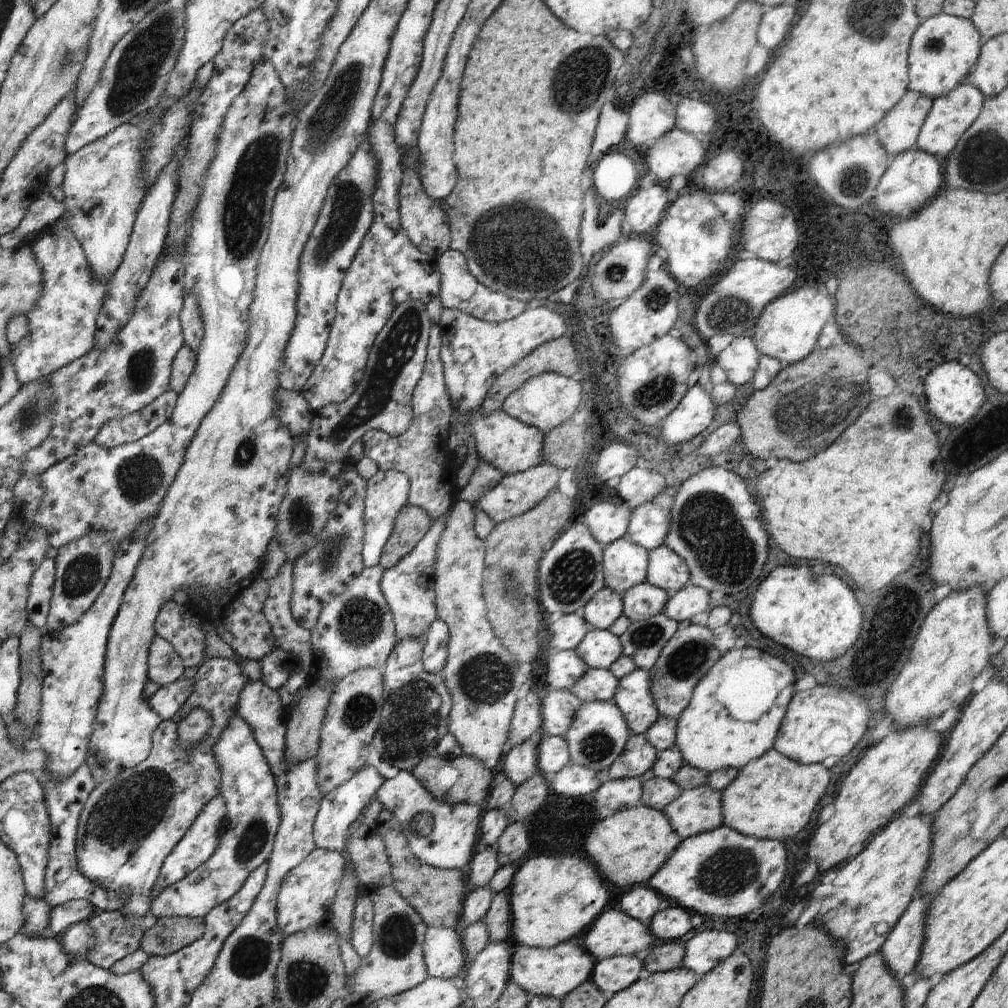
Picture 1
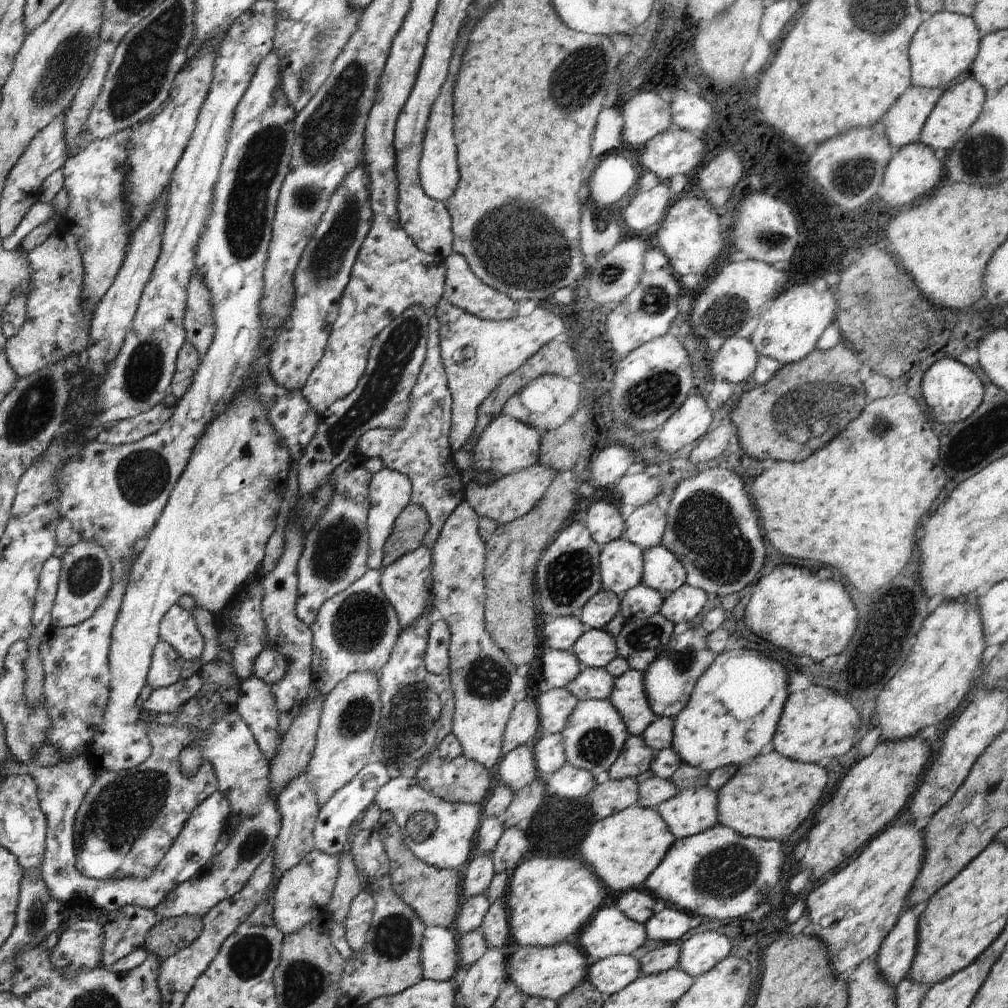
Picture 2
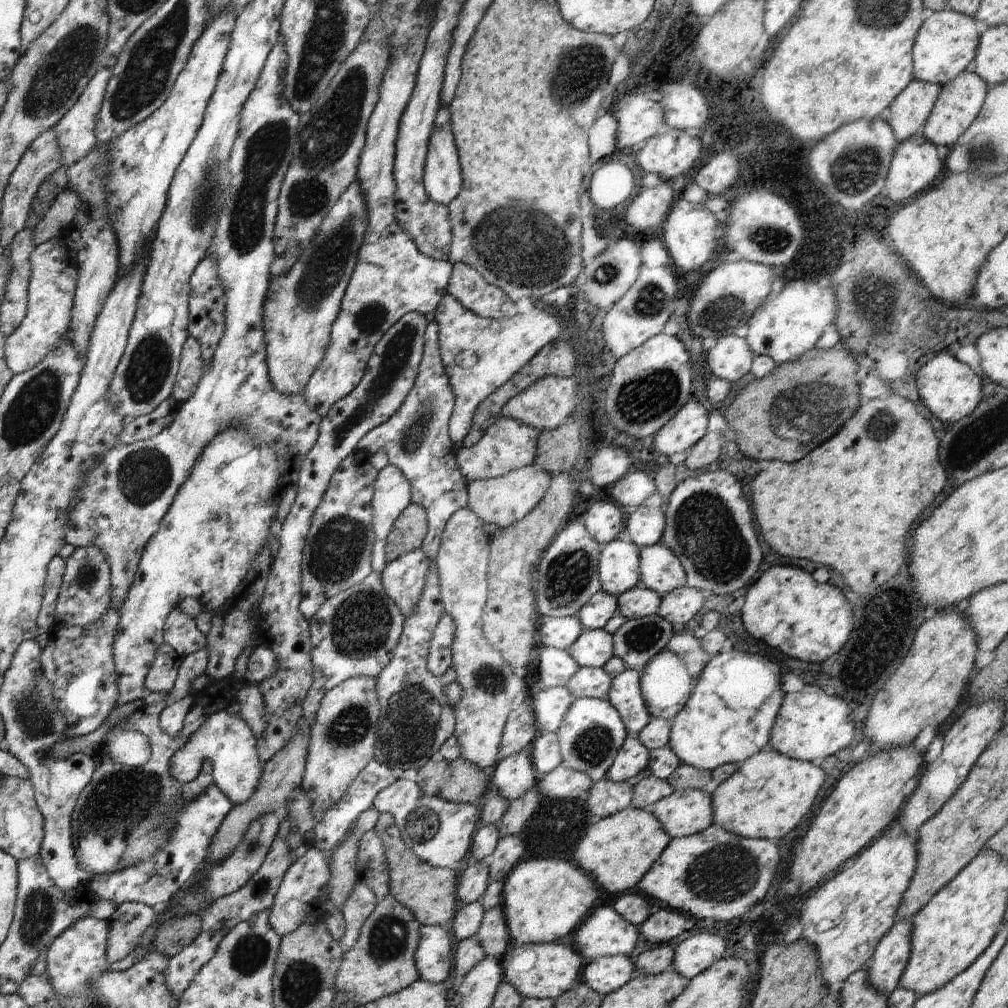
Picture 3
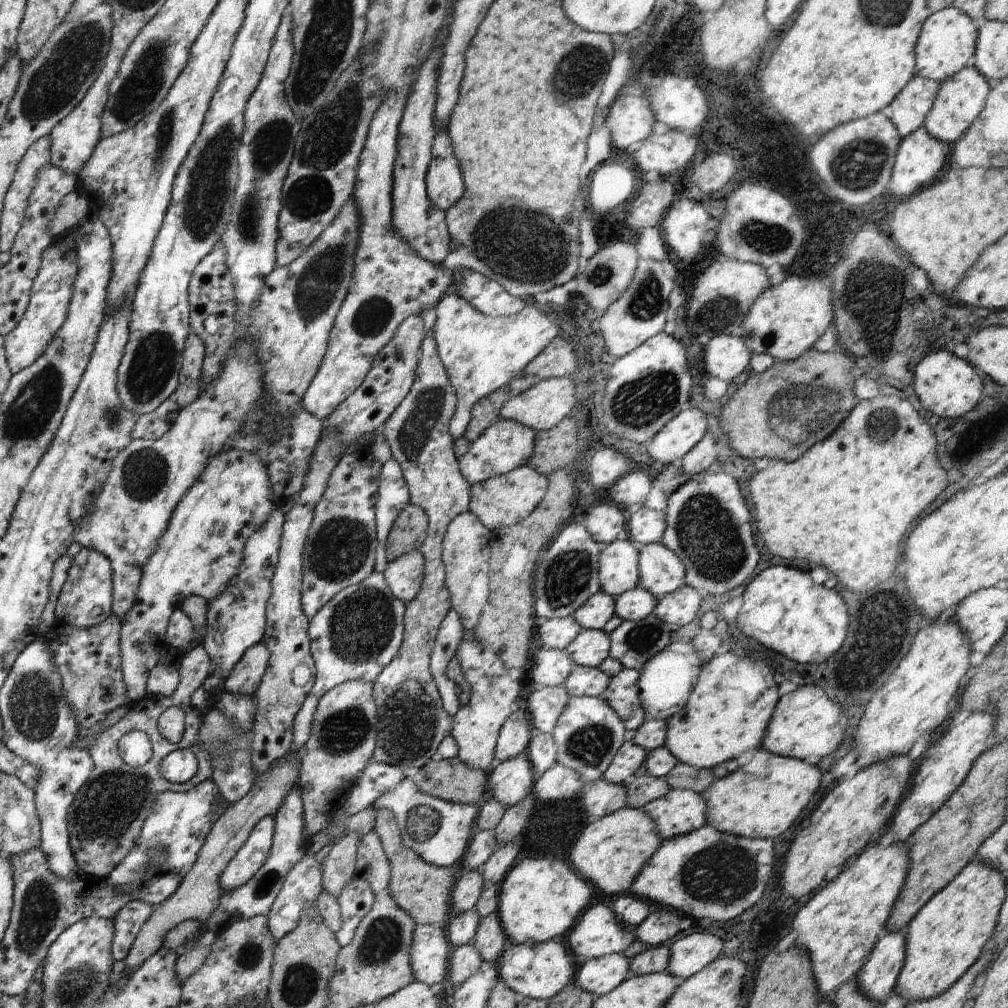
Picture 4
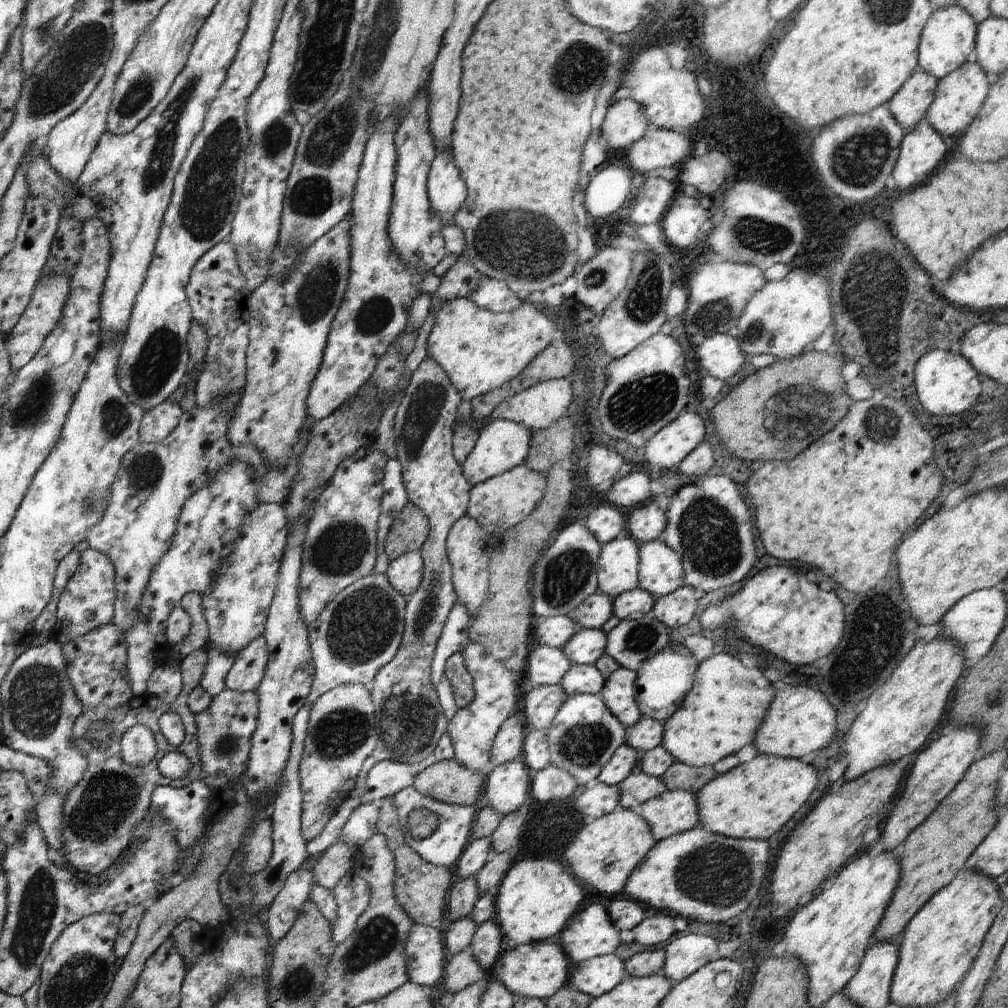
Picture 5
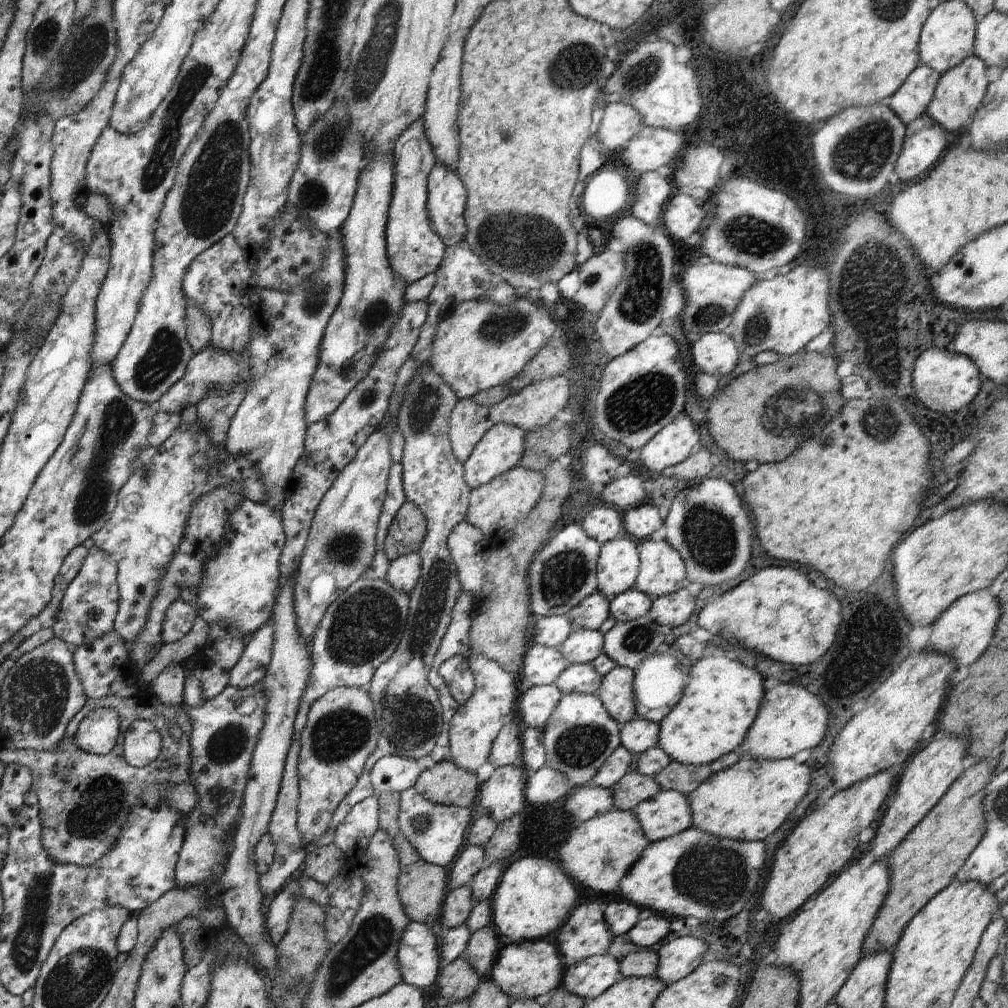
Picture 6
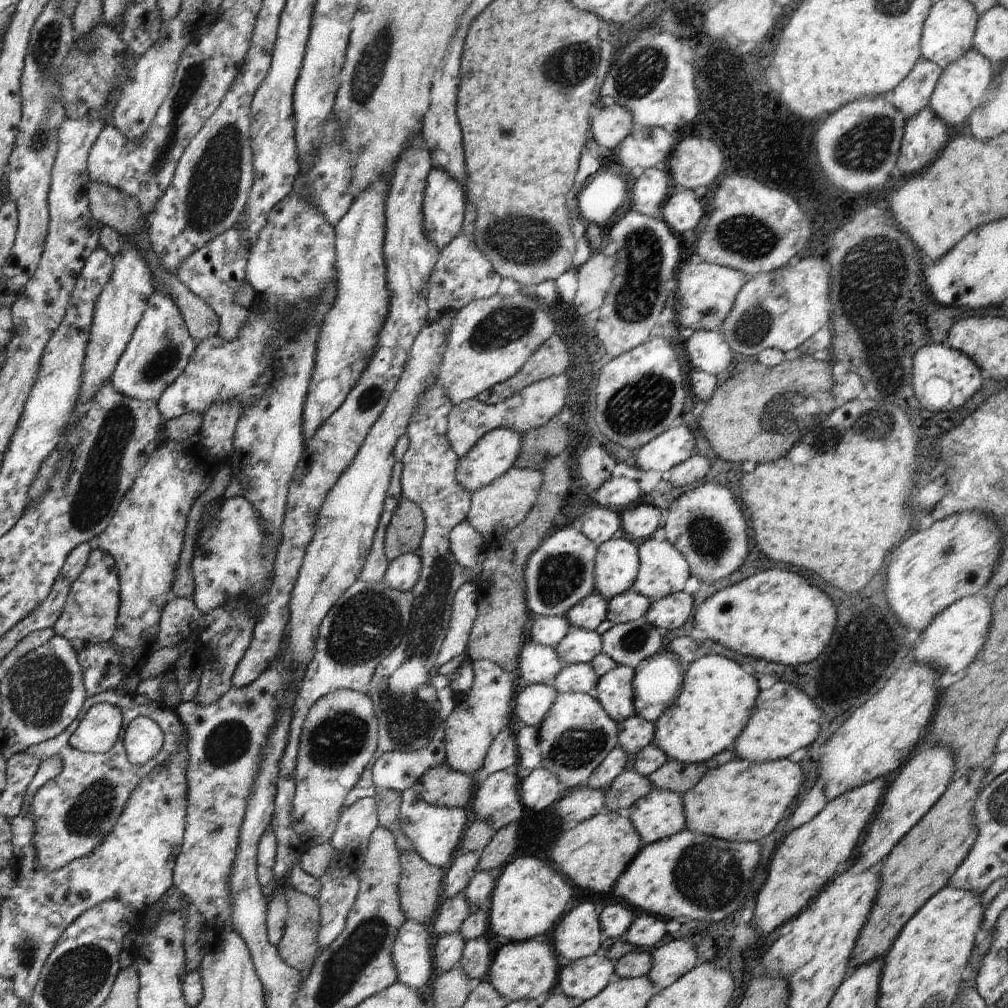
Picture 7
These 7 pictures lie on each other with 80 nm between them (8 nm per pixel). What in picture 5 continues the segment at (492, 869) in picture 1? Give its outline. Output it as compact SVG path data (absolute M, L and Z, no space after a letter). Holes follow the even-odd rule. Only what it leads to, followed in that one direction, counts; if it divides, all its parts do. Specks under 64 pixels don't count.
M475 878L460 880L454 883L449 891L446 914L451 920L459 921L470 916L475 902L480 898Z

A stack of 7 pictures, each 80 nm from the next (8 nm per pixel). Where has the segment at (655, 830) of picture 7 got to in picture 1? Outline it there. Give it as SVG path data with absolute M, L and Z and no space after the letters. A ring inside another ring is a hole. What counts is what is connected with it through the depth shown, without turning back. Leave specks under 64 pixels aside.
M709 784L685 791L663 808L674 832L681 839L708 832L722 825L722 793Z

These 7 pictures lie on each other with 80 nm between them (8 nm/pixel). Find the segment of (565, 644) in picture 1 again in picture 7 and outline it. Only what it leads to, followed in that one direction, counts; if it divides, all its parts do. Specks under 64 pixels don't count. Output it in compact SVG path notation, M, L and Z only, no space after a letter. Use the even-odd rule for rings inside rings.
M537 615L531 619L531 622L530 640L549 647L558 644L572 629L563 615L549 617Z

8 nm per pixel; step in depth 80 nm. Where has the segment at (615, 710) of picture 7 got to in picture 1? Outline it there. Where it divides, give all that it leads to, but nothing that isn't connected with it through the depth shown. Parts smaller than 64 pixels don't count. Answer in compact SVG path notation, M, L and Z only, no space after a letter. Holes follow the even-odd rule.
M638 667L619 679L612 703L622 711L634 735L645 733L660 718L651 695L649 671Z

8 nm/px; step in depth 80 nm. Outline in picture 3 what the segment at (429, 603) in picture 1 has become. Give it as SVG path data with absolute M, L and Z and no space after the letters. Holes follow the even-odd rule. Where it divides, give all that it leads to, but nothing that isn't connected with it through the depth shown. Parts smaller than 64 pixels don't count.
M416 549L389 562L381 572L382 584L386 594L397 604L404 617L414 612L420 600L430 560Z

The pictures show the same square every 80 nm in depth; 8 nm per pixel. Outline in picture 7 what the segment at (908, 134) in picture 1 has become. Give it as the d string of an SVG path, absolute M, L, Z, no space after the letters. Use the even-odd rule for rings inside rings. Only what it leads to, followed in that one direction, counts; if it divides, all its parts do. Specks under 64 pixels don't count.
M920 58L910 74L885 95L886 102L893 104L907 120L929 106L941 69L935 62Z

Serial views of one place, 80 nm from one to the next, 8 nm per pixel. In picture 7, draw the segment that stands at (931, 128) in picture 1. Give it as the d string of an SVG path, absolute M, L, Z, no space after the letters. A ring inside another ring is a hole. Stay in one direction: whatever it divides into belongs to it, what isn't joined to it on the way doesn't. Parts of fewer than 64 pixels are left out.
M972 48L959 56L958 60L941 69L941 75L932 93L929 107L940 119L947 122L948 127L962 124L970 113L986 100L993 77L990 62L991 60L982 56L982 53Z

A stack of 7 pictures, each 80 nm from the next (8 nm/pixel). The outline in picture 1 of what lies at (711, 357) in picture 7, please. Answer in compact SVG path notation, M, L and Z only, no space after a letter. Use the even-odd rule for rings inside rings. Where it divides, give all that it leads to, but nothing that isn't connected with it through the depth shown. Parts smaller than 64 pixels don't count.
M735 337L722 352L714 355L714 362L726 372L727 380L738 387L753 379L760 355L751 337Z

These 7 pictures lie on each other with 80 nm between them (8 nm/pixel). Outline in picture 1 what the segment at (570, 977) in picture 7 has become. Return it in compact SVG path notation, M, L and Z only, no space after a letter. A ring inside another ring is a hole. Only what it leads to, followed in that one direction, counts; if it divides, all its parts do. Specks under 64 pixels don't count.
M618 955L597 961L591 979L602 992L616 994L650 975L636 955Z

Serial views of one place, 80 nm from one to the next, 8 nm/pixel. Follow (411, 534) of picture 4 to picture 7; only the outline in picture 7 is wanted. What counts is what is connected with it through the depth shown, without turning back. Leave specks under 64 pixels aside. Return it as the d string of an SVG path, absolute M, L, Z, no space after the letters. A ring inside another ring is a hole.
M402 498L394 509L385 532L384 552L389 561L404 553L414 553L425 531L422 509L410 499Z

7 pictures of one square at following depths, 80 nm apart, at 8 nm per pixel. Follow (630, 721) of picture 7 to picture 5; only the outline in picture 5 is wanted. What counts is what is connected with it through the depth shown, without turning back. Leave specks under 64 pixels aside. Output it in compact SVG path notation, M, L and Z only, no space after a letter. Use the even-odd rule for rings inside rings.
M642 716L636 724L625 727L625 744L642 754L661 744L663 730L662 722Z

